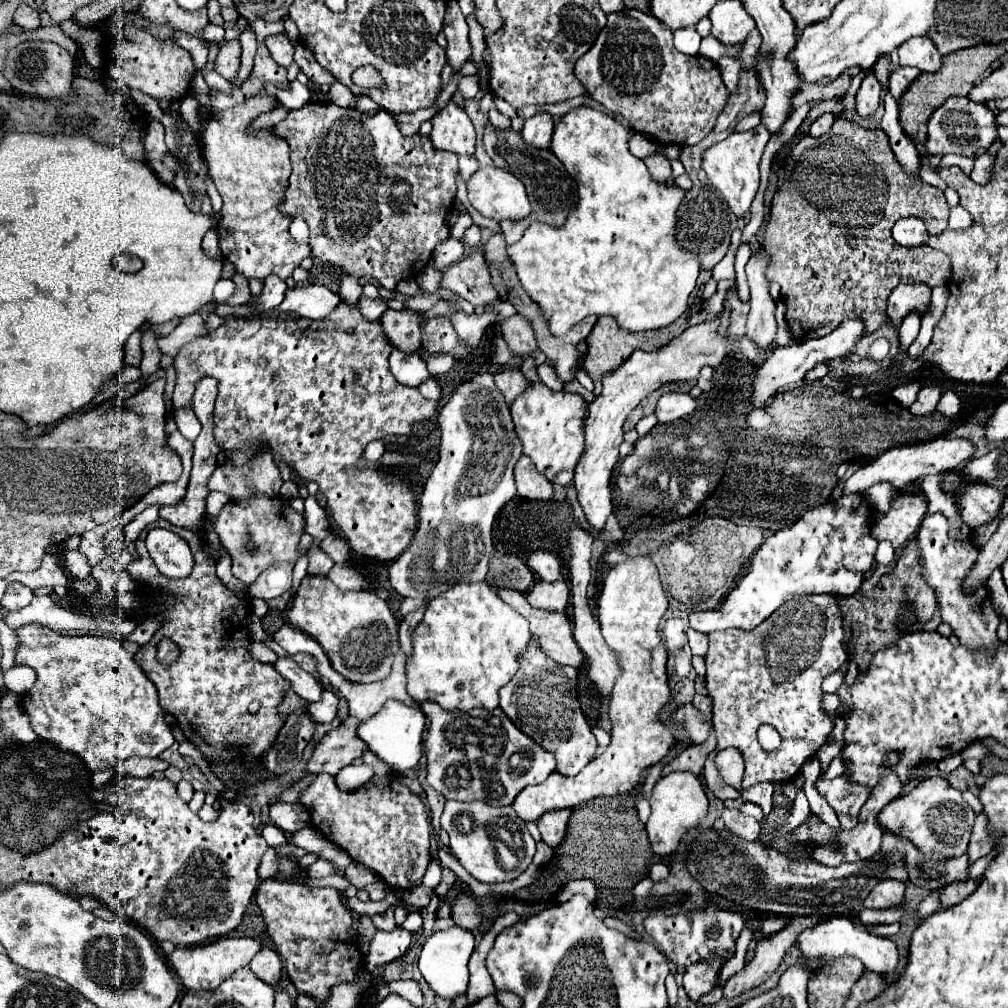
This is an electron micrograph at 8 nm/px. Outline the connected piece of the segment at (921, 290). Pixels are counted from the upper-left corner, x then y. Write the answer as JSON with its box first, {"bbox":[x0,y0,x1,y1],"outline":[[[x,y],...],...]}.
{"bbox":[888,283,930,325],"outline":[[[926,283],[898,285],[888,299],[888,315],[896,325],[900,325],[910,309],[924,313],[928,309],[928,301],[930,301],[930,287]]]}

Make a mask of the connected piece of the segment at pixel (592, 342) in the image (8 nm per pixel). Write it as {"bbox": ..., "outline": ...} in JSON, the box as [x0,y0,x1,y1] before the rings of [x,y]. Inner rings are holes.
{"bbox":[584,317,628,395],"outline":[[[600,317],[588,337],[588,347],[584,369],[594,381],[594,395],[598,395],[602,391],[602,377],[628,359],[628,345],[616,321],[612,317]]]}

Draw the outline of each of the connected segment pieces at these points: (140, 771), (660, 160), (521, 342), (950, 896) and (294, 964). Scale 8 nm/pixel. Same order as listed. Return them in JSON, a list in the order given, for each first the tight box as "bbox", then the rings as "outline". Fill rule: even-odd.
[{"bbox":[116,757,170,777],"outline":[[[132,757],[116,767],[116,775],[132,775],[132,777],[148,777],[154,773],[162,773],[170,767],[168,761],[162,761],[158,757],[144,759],[144,757]]]},{"bbox":[644,151,672,181],"outline":[[[658,151],[656,155],[652,155],[652,157],[648,157],[648,159],[644,159],[644,163],[646,163],[646,167],[648,167],[648,171],[650,171],[650,175],[652,175],[652,179],[654,181],[668,181],[670,179],[670,175],[672,175],[672,171],[670,171],[670,161],[664,157],[664,153],[662,151]]]},{"bbox":[502,313,538,355],"outline":[[[518,313],[508,317],[506,321],[502,321],[502,333],[514,355],[532,353],[538,347],[536,333],[534,333],[530,321]]]},{"bbox":[942,879,980,907],"outline":[[[980,879],[976,881],[966,881],[966,883],[952,883],[942,891],[942,907],[954,905],[956,901],[962,901],[964,897],[968,897],[968,893],[978,885]]]},{"bbox":[256,879,362,1001],"outline":[[[268,879],[260,883],[256,903],[262,909],[268,933],[276,943],[276,951],[284,959],[286,971],[300,993],[310,993],[320,1001],[326,999],[326,991],[332,985],[356,977],[362,965],[352,965],[350,955],[330,955],[332,951],[336,951],[336,945],[340,941],[348,941],[348,931],[352,925],[350,911],[342,903],[338,889],[308,887],[300,881]],[[268,883],[274,885],[268,889]]]}]

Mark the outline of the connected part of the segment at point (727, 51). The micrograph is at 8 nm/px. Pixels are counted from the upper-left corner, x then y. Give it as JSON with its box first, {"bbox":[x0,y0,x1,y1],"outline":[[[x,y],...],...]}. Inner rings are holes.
{"bbox":[698,37,744,62],"outline":[[[704,37],[701,40],[698,54],[714,62],[723,56],[738,58],[744,43],[731,47],[724,46],[716,37]]]}

